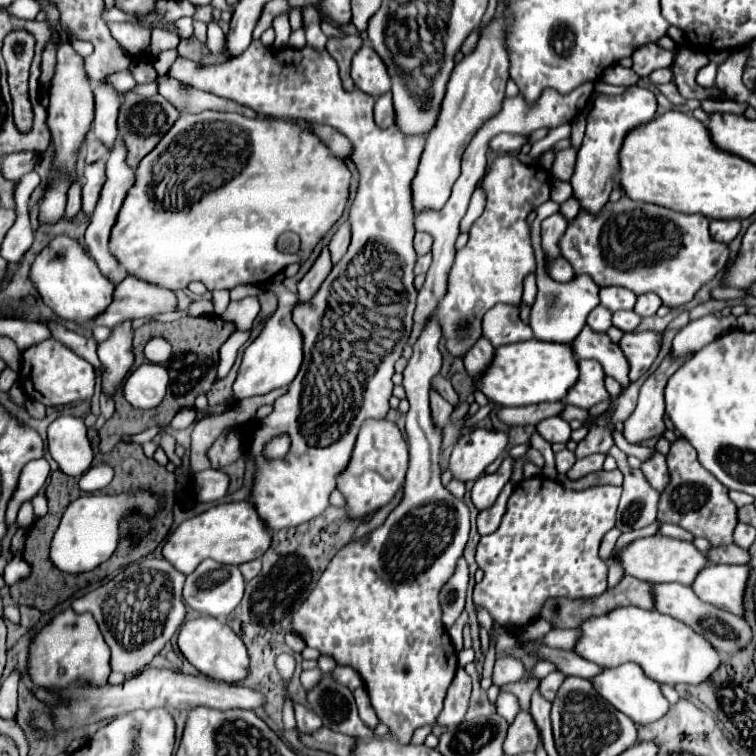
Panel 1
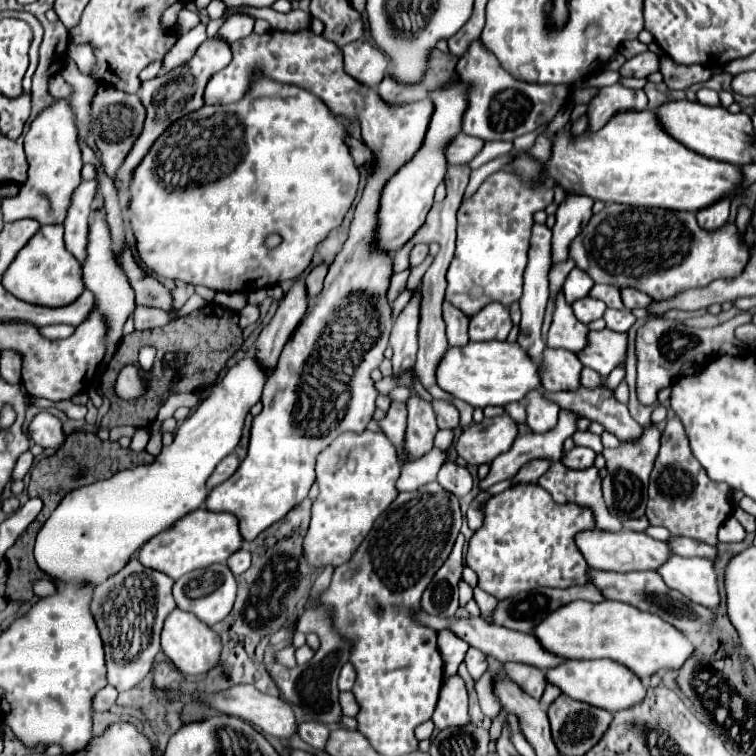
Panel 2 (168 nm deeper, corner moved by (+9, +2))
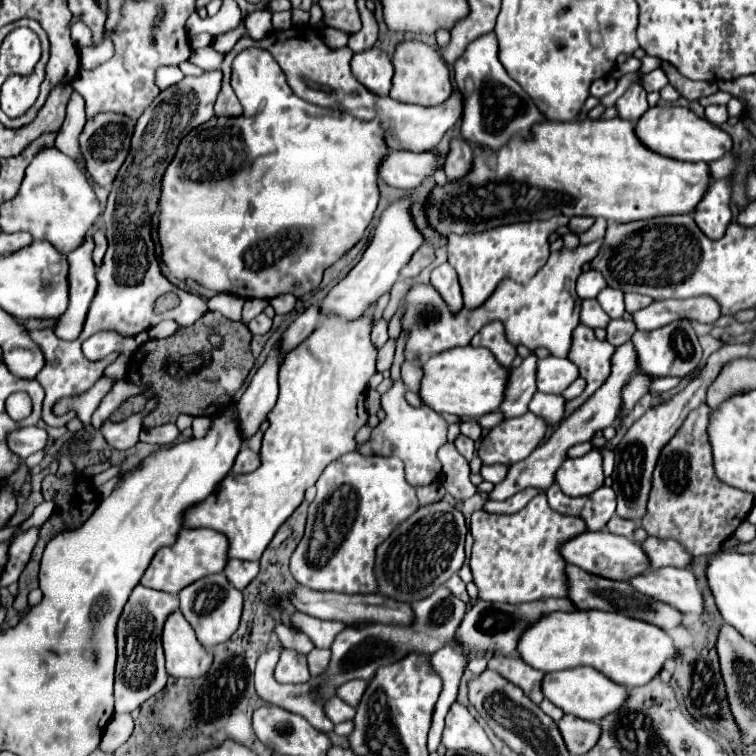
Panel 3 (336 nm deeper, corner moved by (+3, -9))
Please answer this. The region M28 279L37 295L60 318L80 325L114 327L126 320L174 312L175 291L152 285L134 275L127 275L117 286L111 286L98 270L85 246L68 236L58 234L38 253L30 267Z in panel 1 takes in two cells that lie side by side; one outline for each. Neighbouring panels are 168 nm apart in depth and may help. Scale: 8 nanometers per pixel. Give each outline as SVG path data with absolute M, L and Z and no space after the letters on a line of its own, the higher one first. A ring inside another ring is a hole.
M58 234L44 246L30 267L28 279L44 305L60 318L80 325L91 325L94 316L105 311L112 302L115 288L98 270L94 259L87 254L85 246L68 234Z
M127 275L115 286L112 302L105 311L94 316L92 326L114 327L126 320L174 312L177 308L175 291L152 285L134 275Z

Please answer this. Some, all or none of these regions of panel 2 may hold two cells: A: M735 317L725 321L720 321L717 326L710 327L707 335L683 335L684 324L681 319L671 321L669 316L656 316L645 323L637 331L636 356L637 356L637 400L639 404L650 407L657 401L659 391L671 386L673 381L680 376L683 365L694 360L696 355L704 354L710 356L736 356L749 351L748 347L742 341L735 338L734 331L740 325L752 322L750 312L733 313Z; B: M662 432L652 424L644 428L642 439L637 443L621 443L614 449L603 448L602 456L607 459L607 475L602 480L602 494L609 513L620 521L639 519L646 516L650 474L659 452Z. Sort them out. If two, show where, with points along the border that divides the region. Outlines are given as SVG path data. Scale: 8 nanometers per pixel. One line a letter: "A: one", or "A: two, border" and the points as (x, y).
A: one
B: one

